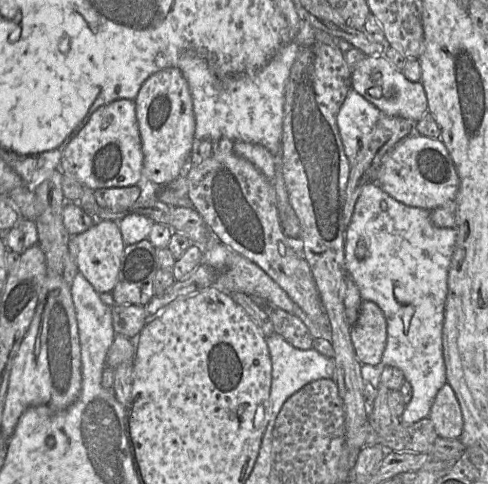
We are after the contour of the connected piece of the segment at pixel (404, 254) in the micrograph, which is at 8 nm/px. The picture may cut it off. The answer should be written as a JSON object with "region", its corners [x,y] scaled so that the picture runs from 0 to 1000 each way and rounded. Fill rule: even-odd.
{"region":[[[752,378],[748,380],[738,397],[736,407],[732,409],[732,415],[725,424],[725,432],[723,432],[723,440],[719,446],[719,455],[717,461],[709,473],[709,481],[707,481],[707,560],[713,572],[719,574],[719,579],[727,585],[730,593],[734,595],[736,601],[736,610],[740,616],[742,624],[748,622],[758,622],[758,624],[766,624],[775,630],[775,634],[781,638],[781,643],[787,649],[787,655],[791,659],[791,669],[793,669],[793,705],[791,705],[791,715],[783,733],[783,742],[781,748],[775,756],[764,756],[764,758],[789,758],[789,756],[805,756],[811,760],[818,760],[820,764],[826,767],[828,777],[830,777],[830,785],[834,789],[838,789],[844,798],[846,804],[846,816],[844,822],[840,826],[840,831],[832,837],[828,851],[824,853],[824,857],[820,860],[822,866],[822,874],[828,878],[842,878],[867,864],[879,862],[881,857],[881,849],[883,849],[883,841],[889,833],[891,820],[895,816],[895,812],[900,810],[900,806],[908,800],[908,795],[916,789],[916,771],[914,771],[914,756],[912,756],[912,746],[910,746],[910,733],[908,733],[908,665],[910,665],[910,640],[912,640],[912,626],[914,626],[914,614],[916,614],[916,605],[918,605],[918,562],[920,562],[920,552],[924,545],[924,537],[926,537],[926,527],[930,521],[930,510],[934,504],[934,471],[900,471],[893,469],[881,452],[881,438],[877,434],[865,432],[865,430],[855,430],[855,428],[844,428],[844,426],[834,426],[814,413],[809,413],[807,409],[803,409],[799,403],[795,403],[791,397],[787,397],[773,378]],[[734,508],[748,508],[752,514],[752,531],[748,537],[734,537],[730,531],[730,514]]]}

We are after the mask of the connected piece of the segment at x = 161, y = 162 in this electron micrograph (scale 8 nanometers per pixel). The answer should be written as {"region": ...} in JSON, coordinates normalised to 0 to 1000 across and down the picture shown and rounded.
{"region":[[[365,140],[332,143],[291,174],[275,215],[291,293],[291,374],[342,384],[381,351],[400,291],[400,238],[387,169]]]}

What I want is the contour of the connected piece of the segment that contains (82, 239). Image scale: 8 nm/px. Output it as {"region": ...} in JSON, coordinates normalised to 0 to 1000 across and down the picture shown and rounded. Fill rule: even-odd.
{"region":[[[215,455],[150,492],[158,510],[160,560],[201,607],[230,603],[240,583],[248,535],[258,508],[252,502],[242,461]]]}

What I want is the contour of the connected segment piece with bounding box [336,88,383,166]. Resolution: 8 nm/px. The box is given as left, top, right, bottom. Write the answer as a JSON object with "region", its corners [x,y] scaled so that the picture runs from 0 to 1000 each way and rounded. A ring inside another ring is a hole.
{"region":[[[723,182],[717,184],[691,233],[689,250],[719,343],[781,238],[773,221]]]}

